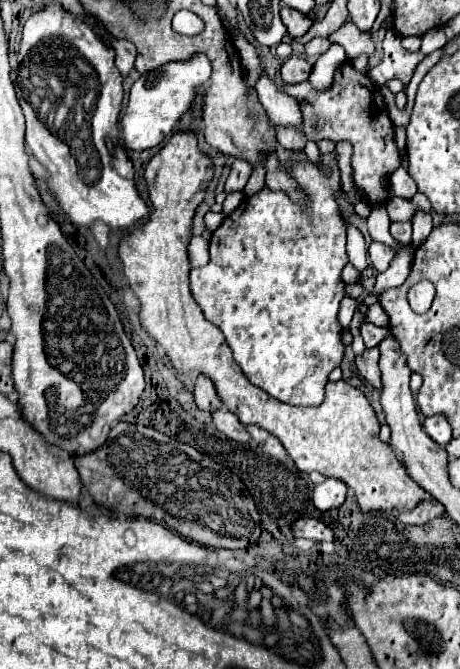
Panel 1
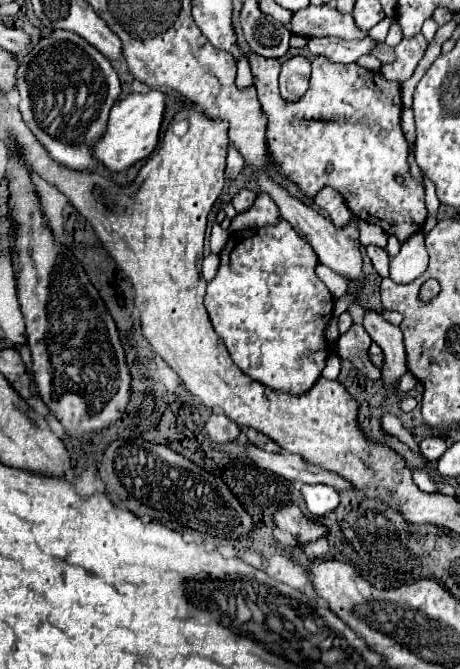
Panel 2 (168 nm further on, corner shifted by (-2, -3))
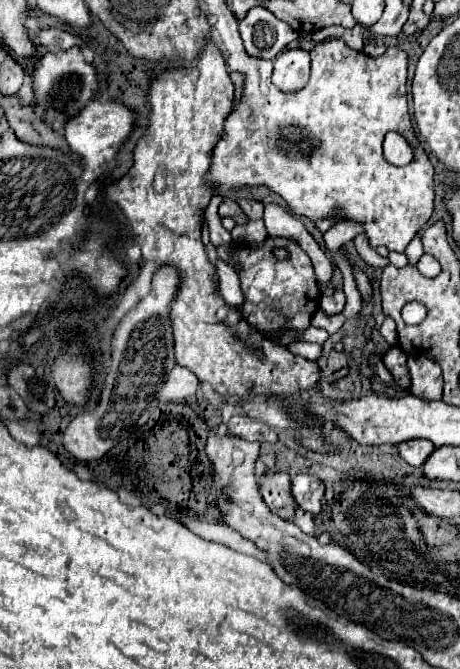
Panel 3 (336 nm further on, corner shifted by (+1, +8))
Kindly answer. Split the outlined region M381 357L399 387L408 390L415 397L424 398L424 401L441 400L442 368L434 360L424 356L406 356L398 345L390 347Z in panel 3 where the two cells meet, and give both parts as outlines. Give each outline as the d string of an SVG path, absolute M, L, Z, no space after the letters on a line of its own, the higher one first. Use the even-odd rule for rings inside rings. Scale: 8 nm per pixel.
M398 345L392 346L381 357L386 369L392 373L395 384L405 390L409 390L410 377L407 367L407 356L404 351Z
M407 356L407 367L409 370L410 387L408 390L409 394L415 397L420 396L424 398L424 401L428 400L441 400L443 392L443 376L442 368L428 358L421 357L410 357Z

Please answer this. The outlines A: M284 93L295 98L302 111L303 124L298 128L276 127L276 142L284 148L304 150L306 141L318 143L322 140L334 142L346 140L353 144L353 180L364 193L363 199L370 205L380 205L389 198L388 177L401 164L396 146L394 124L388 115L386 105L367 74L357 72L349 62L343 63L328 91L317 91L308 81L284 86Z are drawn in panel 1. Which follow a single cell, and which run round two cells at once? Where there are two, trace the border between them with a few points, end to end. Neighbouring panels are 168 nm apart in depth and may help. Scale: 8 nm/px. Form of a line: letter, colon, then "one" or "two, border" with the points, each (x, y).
A: one

